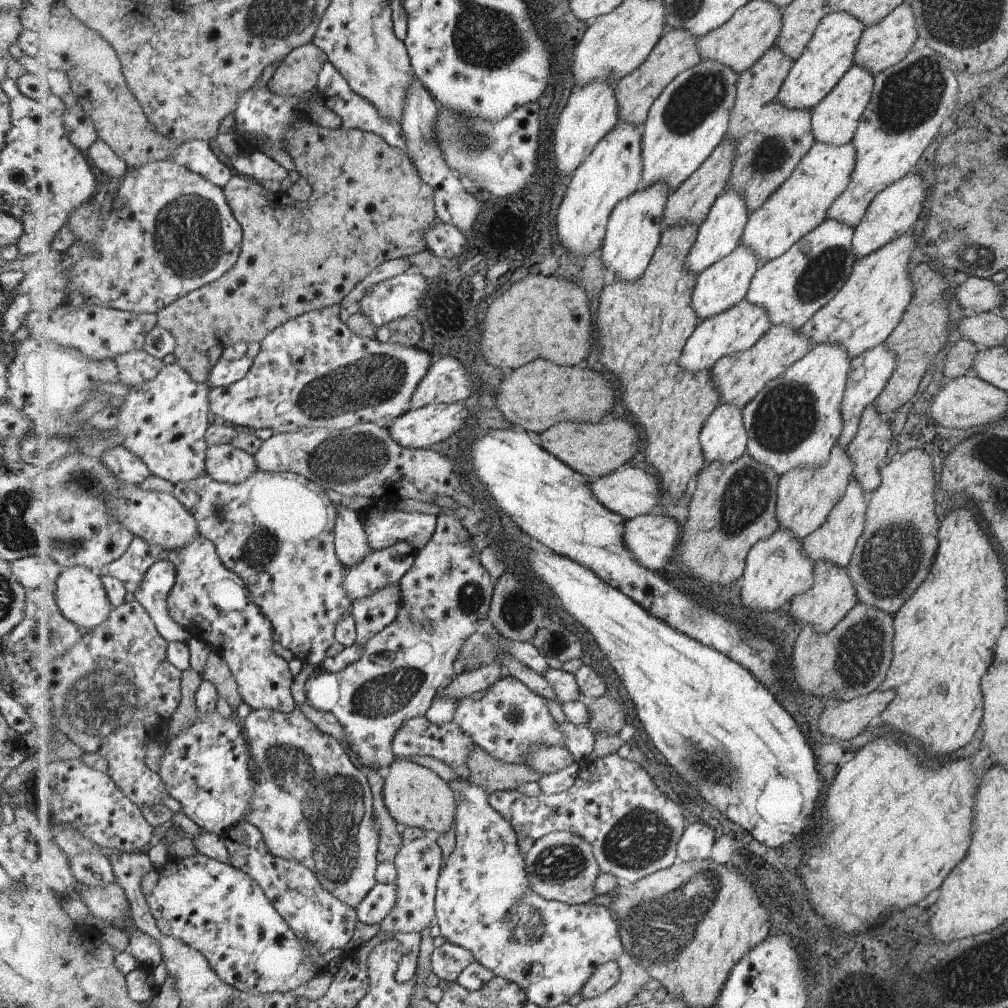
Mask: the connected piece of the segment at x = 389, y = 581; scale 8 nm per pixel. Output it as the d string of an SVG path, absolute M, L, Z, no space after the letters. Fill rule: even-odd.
M399 542L391 548L372 550L367 558L349 562L346 565L347 594L355 601L373 596L387 586L400 586L417 557L416 548L407 542Z

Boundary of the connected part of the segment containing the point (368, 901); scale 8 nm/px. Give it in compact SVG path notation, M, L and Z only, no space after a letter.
M377 883L359 904L358 920L364 924L382 924L397 904L397 883Z

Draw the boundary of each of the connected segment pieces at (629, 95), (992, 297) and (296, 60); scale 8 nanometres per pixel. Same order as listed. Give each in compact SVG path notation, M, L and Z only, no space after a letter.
M670 28L659 44L651 52L649 58L637 70L620 79L615 86L615 96L619 104L620 122L631 122L643 127L650 116L651 107L663 94L663 91L685 70L697 66L702 60L697 48L700 38L693 36L689 30Z
M967 278L962 284L954 285L955 300L971 314L996 310L1003 302L999 285L990 279Z
M311 42L306 45L297 47L291 54L283 60L283 64L279 64L268 82L268 87L273 94L279 94L279 96L297 96L301 100L305 100L309 105L310 114L316 120L313 120L315 124L321 125L323 128L336 129L342 126L343 118L340 115L335 114L329 106L327 106L325 96L321 96L317 91L317 83L319 80L319 74L323 70L323 66L327 64L327 53L319 48L319 45Z

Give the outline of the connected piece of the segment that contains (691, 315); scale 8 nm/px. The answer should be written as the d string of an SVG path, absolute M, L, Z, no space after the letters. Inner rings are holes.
M677 224L665 227L662 243L655 251L645 275L635 282L618 278L605 286L598 304L598 326L601 330L601 362L621 380L625 408L637 418L637 425L644 435L646 460L659 473L660 488L663 494L668 492L676 504L682 502L687 484L695 474L705 468L705 454L700 436L707 418L721 403L721 392L713 382L713 369L701 372L689 372L679 366L688 339L694 334L699 324L699 316L693 308L693 295L699 280L699 274L687 270L687 256L699 234L699 224Z

